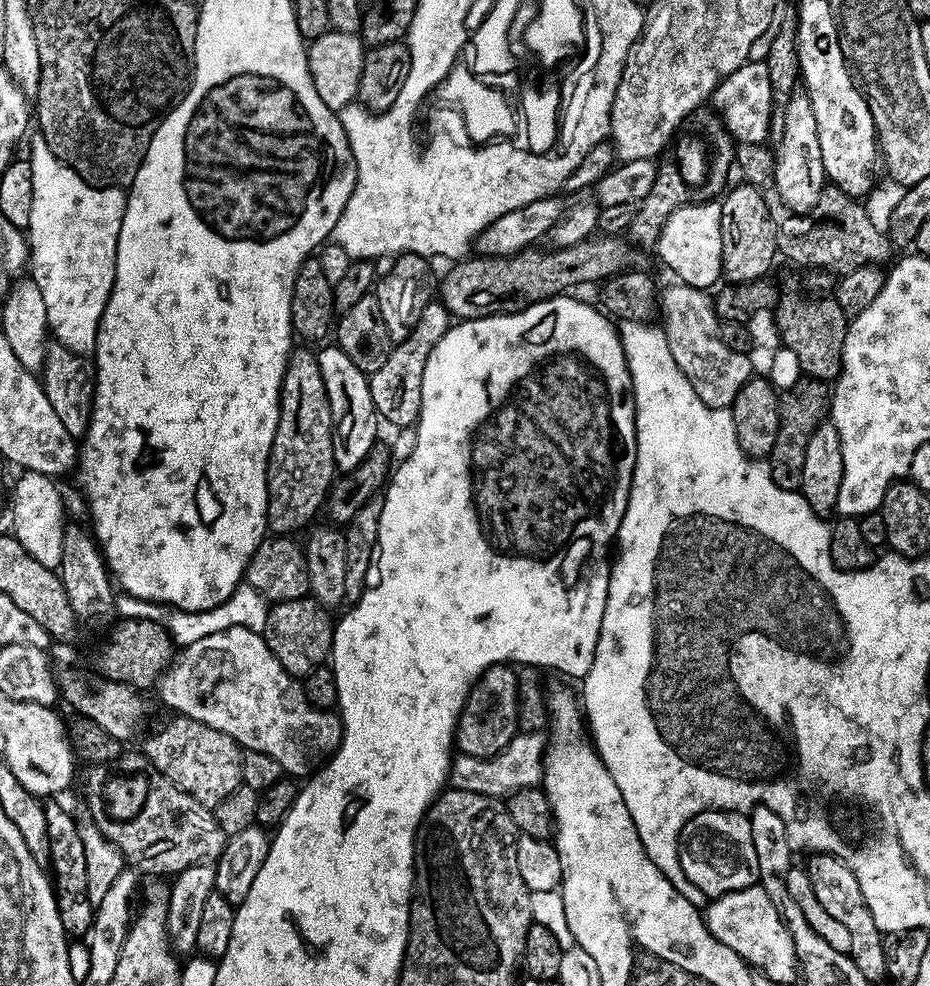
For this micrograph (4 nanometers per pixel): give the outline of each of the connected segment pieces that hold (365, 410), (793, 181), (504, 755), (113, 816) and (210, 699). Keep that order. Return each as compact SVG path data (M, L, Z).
M338 346L319 349L316 352L318 370L322 370L322 382L326 382L326 398L330 402L332 415L332 441L334 442L334 462L341 473L354 470L370 450L377 447L376 424L378 417L374 398L370 394L369 373L358 370L346 350Z
M795 90L784 107L784 130L775 153L775 179L781 205L792 212L808 212L826 192L826 177L822 166L822 146L818 146L818 122L808 93Z
M539 732L518 734L497 756L478 758L463 754L453 755L448 770L447 783L458 790L470 790L470 794L486 794L507 798L523 788L535 788L544 774L544 749L546 740Z
M143 751L128 752L116 760L116 768L92 768L84 784L88 795L87 815L102 830L102 834L114 846L120 848L125 861L137 873L149 872L152 878L172 878L191 864L215 862L224 849L225 835L218 826L213 809L199 804L190 794L170 782L156 769Z
M234 626L230 630L218 630L218 634L210 634L207 638L198 638L198 642L183 645L183 647L175 653L172 663L161 672L158 681L158 689L159 688L161 702L164 703L166 707L173 708L173 713L186 716L189 720L202 722L214 730L222 730L222 734L234 738L241 749L250 752L270 754L270 758L274 758L278 761L278 766L282 766L285 773L292 778L304 778L317 771L317 769L327 761L328 757L335 752L336 747L340 744L342 734L344 733L344 725L341 724L339 715L332 710L316 708L307 700L303 683L284 669L282 662L278 662L278 658L274 658L274 654L270 650L268 643L264 640L263 635L249 628L243 628L242 626Z

